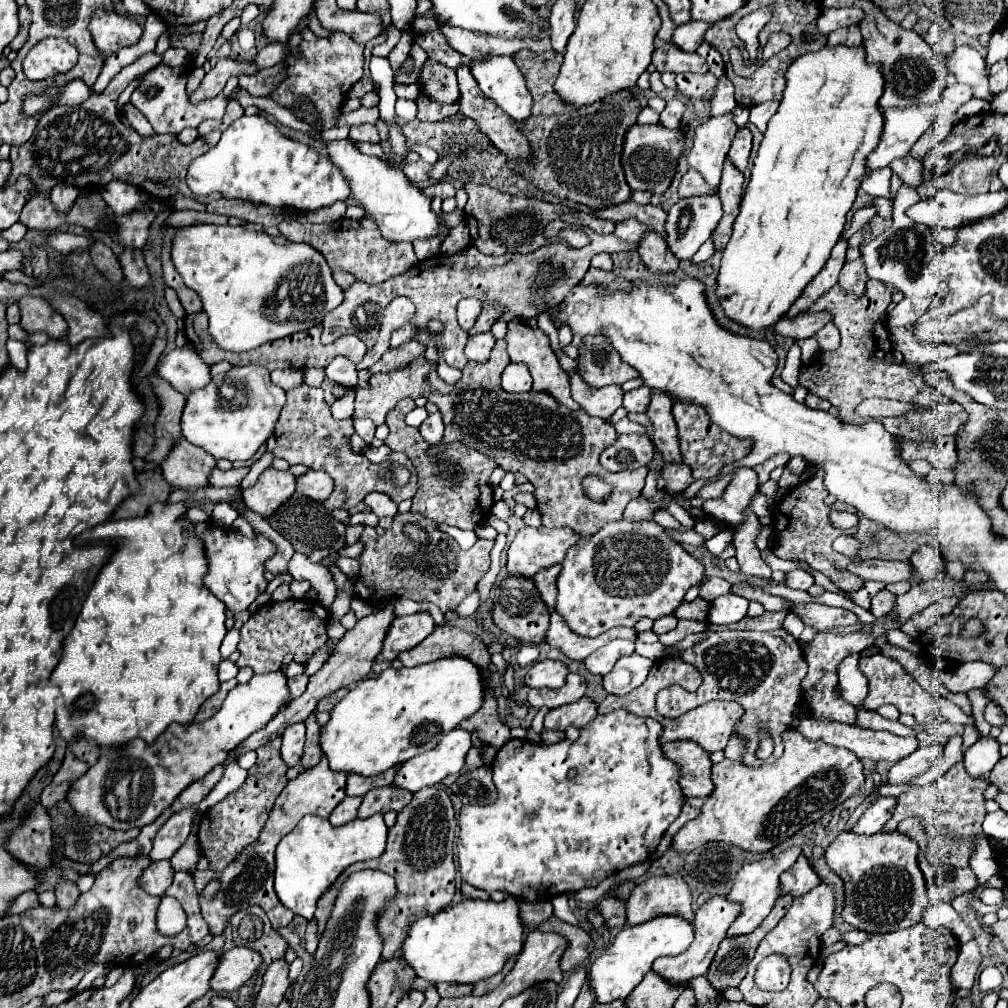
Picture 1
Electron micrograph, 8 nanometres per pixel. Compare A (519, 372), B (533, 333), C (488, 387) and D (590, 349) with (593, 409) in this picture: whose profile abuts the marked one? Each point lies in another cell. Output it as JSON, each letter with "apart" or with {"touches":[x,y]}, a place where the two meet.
{"A":"apart","B":{"touches":[570,392]},"C":{"touches":[594,416]},"D":{"touches":[592,385]}}

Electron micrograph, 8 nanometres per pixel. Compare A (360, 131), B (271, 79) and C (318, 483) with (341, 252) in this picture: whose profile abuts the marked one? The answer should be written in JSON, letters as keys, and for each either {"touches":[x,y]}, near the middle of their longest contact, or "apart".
{"A":"apart","B":"apart","C":"apart"}

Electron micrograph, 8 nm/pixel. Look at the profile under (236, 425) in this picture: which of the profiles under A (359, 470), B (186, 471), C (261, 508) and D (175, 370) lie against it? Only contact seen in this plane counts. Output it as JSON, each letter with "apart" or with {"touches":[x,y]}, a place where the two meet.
{"A":{"touches":[278,417]},"B":{"touches":[200,448]},"C":"apart","D":{"touches":[199,387]}}

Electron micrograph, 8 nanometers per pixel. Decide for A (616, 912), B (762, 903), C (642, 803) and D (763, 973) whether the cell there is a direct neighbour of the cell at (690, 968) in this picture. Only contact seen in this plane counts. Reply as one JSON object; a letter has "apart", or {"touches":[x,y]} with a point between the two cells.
{"A":"apart","B":{"touches":[733,918]},"C":"apart","D":"apart"}

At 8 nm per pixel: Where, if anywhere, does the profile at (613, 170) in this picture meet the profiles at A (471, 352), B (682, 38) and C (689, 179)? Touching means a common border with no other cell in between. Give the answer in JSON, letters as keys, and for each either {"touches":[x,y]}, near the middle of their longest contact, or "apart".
{"A":"apart","B":"apart","C":"apart"}

